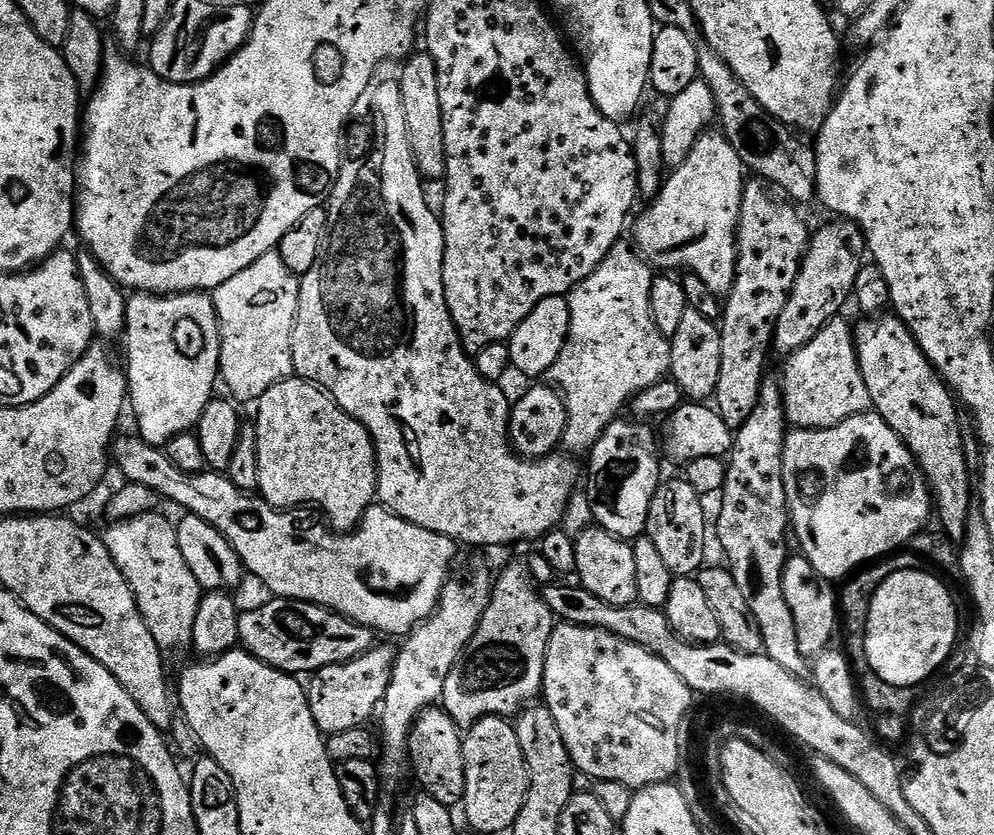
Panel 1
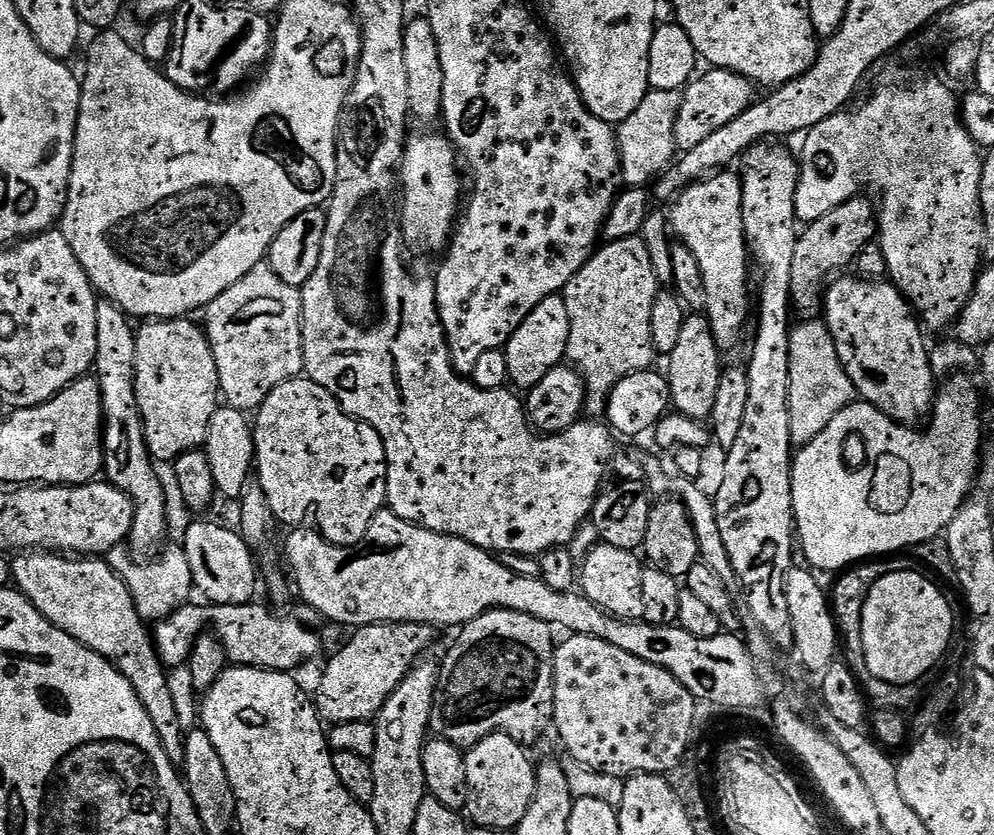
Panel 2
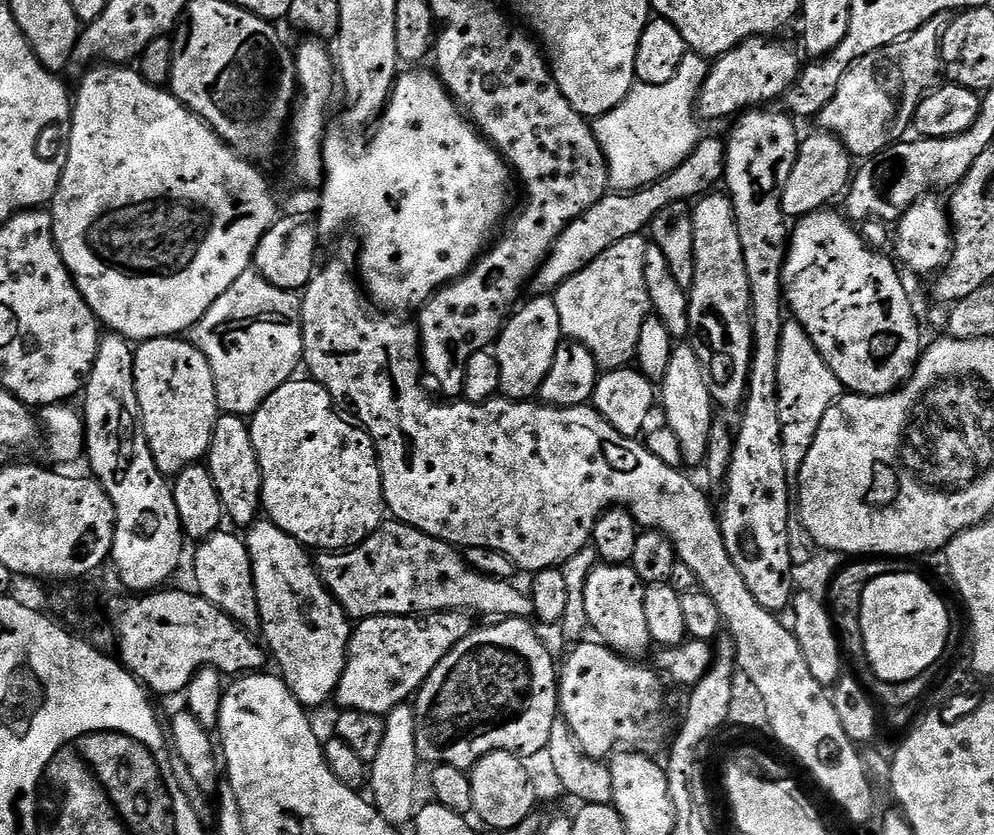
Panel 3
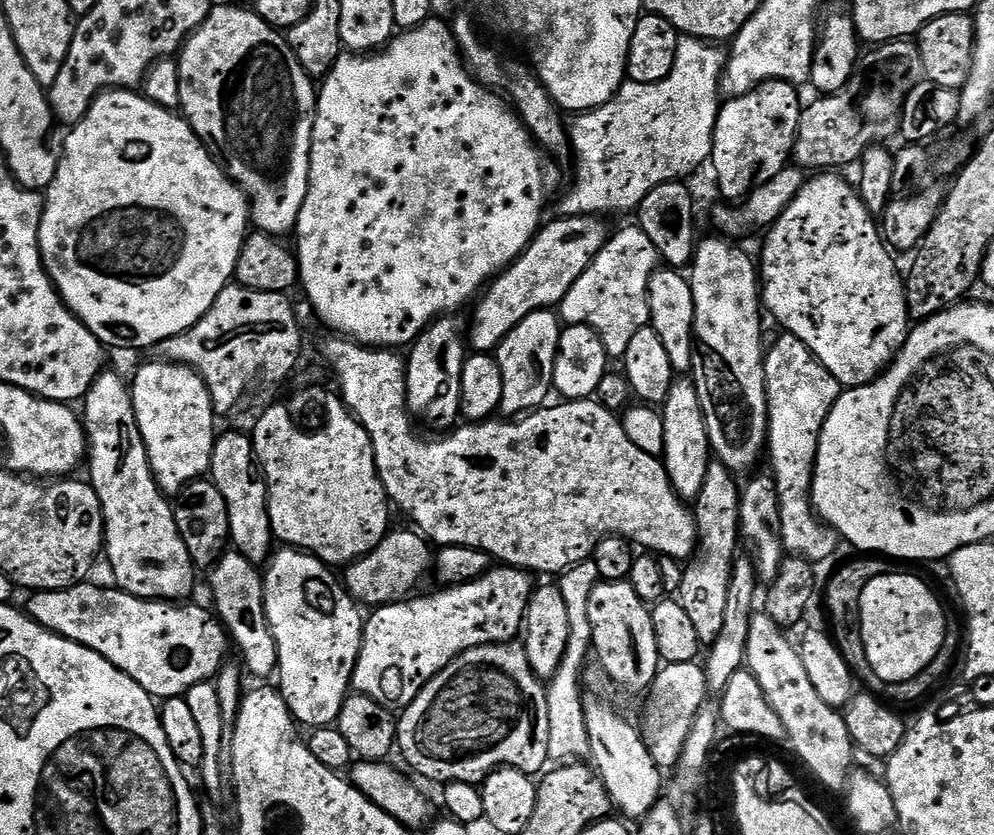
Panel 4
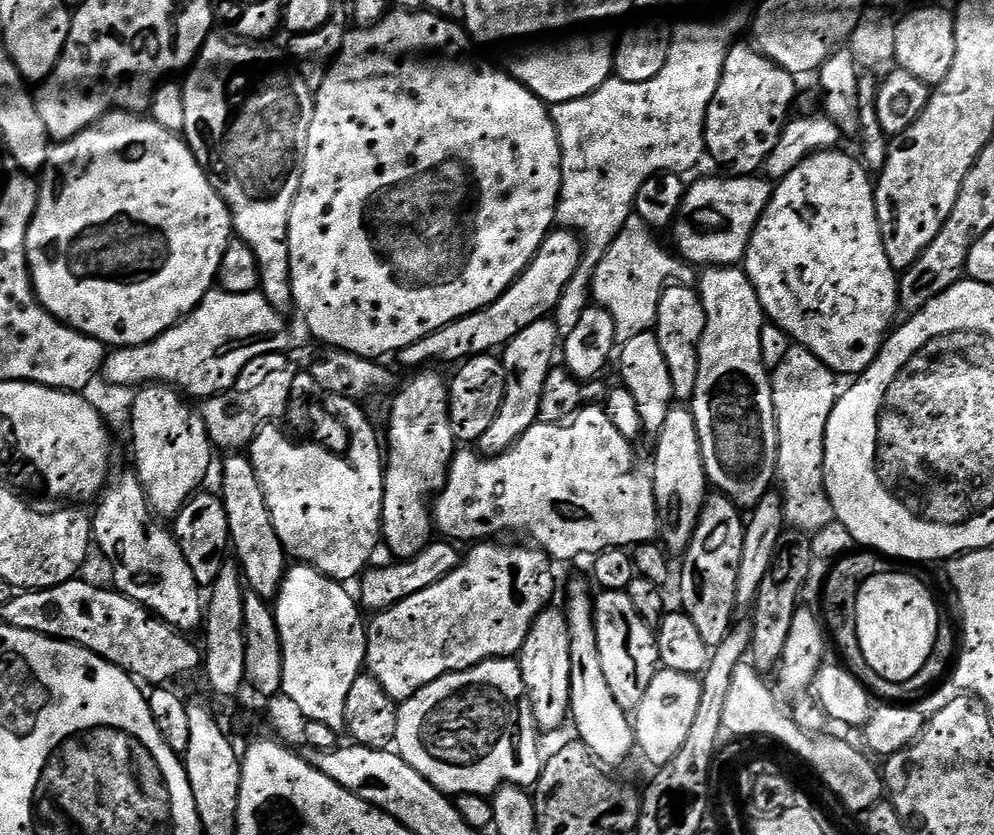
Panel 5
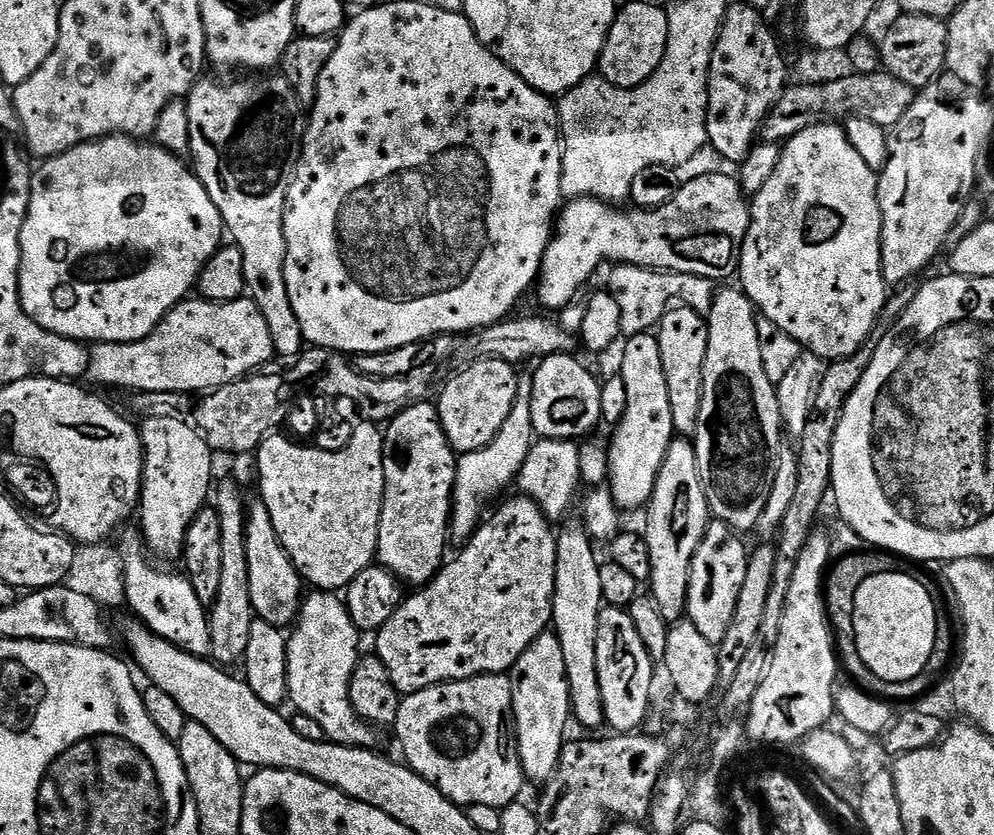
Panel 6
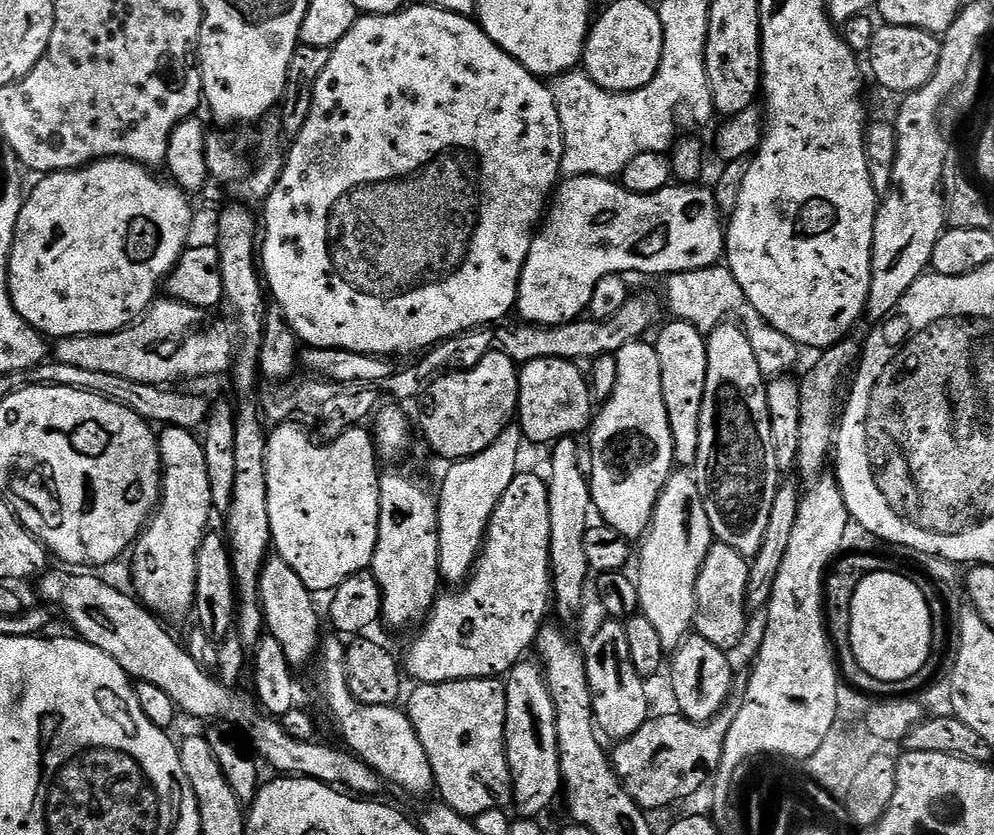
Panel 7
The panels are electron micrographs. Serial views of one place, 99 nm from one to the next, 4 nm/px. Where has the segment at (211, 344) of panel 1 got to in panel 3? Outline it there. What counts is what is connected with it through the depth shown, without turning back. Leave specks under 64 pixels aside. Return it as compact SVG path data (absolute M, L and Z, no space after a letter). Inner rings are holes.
M163 336L145 340L134 352L134 386L138 394L144 433L158 470L169 478L175 478L182 470L201 463L207 457L217 419L221 415L210 362L206 362L206 354L202 354L202 350L198 350L191 339L184 339L188 338Z

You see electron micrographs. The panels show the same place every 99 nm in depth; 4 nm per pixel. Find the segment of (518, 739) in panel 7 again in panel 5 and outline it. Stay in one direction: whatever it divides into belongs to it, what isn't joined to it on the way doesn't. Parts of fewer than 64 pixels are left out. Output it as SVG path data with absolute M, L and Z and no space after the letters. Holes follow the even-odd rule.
M549 606L540 611L530 634L518 653L519 669L531 698L537 728L548 734L570 716L570 630L563 607Z

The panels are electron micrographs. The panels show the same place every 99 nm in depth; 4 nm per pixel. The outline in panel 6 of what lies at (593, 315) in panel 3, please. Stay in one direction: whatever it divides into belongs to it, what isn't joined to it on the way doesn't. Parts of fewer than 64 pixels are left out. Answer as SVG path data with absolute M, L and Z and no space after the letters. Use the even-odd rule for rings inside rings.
M617 263L613 268L616 269L609 274L606 288L618 302L618 310L622 310L622 333L625 337L637 336L643 332L651 333L668 313L668 309L673 307L674 302L706 314L718 291L713 281L694 274L639 268L633 264L621 263Z

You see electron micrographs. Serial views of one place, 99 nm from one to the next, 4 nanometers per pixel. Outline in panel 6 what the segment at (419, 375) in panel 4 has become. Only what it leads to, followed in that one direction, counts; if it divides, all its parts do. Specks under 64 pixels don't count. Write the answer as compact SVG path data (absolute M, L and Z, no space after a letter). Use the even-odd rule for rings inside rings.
M432 402L415 404L409 408L404 408L392 420L387 421L386 427L383 429L384 434L384 501L382 502L382 514L380 515L380 525L378 526L378 546L376 547L376 555L379 563L387 568L397 580L405 585L416 584L412 586L423 586L430 583L437 572L440 571L445 563L444 547L450 541L450 517L452 514L452 491L454 490L454 482L456 481L456 462L457 453L453 452L450 442L446 438L446 434L440 425L440 413L437 405Z

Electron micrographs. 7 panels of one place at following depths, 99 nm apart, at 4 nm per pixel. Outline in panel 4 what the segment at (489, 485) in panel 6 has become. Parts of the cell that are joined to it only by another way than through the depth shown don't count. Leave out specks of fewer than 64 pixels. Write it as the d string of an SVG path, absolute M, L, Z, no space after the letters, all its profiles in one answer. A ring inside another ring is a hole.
M552 310L535 312L530 318L522 318L514 330L502 341L494 355L502 370L502 402L500 412L508 418L519 418L527 413L535 412L545 403L549 395L553 395L552 375L556 351L562 331L561 321Z

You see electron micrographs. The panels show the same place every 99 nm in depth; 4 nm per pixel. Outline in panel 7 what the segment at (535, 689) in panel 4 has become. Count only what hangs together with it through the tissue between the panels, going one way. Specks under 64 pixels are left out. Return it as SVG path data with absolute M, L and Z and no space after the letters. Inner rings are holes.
M500 678L490 680L451 680L441 684L420 684L412 692L412 697L406 703L406 711L418 738L422 742L422 750L426 750L426 758L430 762L432 779L435 791L440 791L439 799L458 814L469 818L475 818L478 814L486 814L486 810L507 809L513 803L513 784L510 766L507 764L506 750L506 714L507 714L507 690L505 681Z

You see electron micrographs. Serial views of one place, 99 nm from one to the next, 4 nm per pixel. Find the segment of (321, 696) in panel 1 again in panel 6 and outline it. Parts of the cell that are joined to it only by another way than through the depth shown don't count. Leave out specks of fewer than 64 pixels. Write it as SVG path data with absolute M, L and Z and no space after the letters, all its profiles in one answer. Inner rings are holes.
M516 494L490 516L468 537L456 560L449 559L430 583L413 591L416 593L409 600L401 599L390 622L375 633L374 655L390 670L390 682L400 693L417 692L449 680L507 673L522 658L526 646L551 625L557 537L553 521L523 494Z

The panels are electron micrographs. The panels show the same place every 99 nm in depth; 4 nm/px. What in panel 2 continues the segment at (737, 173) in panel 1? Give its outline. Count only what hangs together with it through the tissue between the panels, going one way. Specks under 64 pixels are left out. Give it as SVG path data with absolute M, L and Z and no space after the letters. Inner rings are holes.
M720 170L715 174L696 181L695 184L684 189L679 196L675 197L671 205L670 228L675 239L686 245L698 260L701 267L701 278L704 280L706 292L706 306L704 312L708 318L708 324L712 328L712 337L716 345L722 350L728 347L740 336L744 323L750 320L750 300L748 304L748 264L750 268L750 253L748 243L744 237L742 226L742 186L740 177L735 171Z

